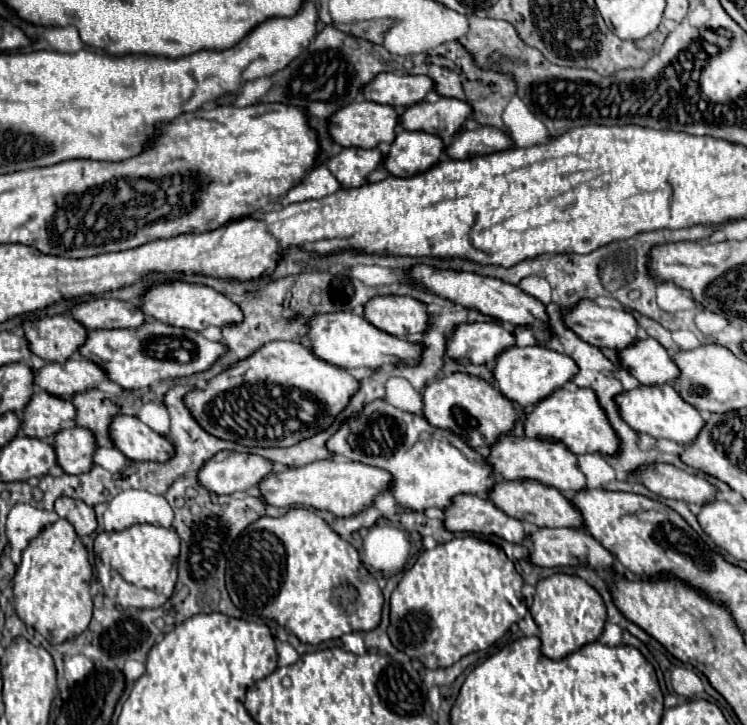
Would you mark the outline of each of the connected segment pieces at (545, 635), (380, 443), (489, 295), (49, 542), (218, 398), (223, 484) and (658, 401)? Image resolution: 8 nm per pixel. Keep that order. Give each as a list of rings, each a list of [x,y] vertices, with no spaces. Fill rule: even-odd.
[[[554,574],[540,580],[536,584],[530,614],[540,630],[542,654],[552,660],[560,660],[580,650],[584,644],[596,642],[606,624],[606,606],[602,596],[582,578],[570,574]]]
[[[374,400],[362,412],[340,426],[340,430],[328,440],[328,450],[336,456],[384,468],[392,474],[390,492],[400,506],[410,510],[426,508],[448,508],[452,498],[458,494],[490,494],[496,478],[492,466],[472,450],[464,440],[448,430],[434,428],[426,418],[402,412],[384,400]],[[428,432],[436,438],[436,446],[418,446],[420,436]],[[430,450],[430,452],[426,452]]]
[[[420,264],[414,266],[408,274],[414,274],[414,278],[422,278],[422,286],[426,286],[426,290],[448,298],[456,304],[462,304],[466,308],[474,308],[486,316],[496,318],[498,322],[504,324],[512,324],[512,326],[532,326],[532,332],[536,336],[538,342],[546,344],[552,338],[552,332],[548,328],[548,312],[546,312],[546,304],[540,302],[538,298],[526,294],[524,290],[520,290],[514,284],[508,282],[498,282],[498,278],[488,278],[488,276],[480,276],[480,274],[470,274],[470,272],[452,272],[452,270],[436,270],[432,266]]]
[[[68,520],[50,524],[22,552],[22,564],[14,576],[14,608],[18,618],[40,632],[50,644],[62,644],[82,634],[92,618],[88,552]]]
[[[270,342],[250,358],[214,376],[206,390],[186,396],[186,406],[200,426],[242,446],[294,446],[326,430],[358,392],[358,380],[344,368],[318,358],[302,342]]]
[[[222,450],[198,472],[202,486],[216,494],[234,494],[256,488],[270,472],[272,462],[258,454]]]
[[[638,386],[636,390],[620,394],[618,406],[622,410],[622,418],[636,432],[650,434],[652,438],[666,438],[682,446],[692,444],[706,424],[700,412],[688,404],[672,386]]]

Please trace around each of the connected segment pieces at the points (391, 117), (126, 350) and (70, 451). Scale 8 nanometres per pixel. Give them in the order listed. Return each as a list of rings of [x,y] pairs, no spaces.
[[[362,100],[362,102],[354,102],[354,104],[338,110],[338,114],[334,114],[334,118],[330,118],[330,134],[332,134],[334,142],[338,142],[340,146],[376,148],[378,144],[394,142],[398,124],[400,124],[400,116],[396,114],[394,106]]]
[[[148,318],[146,324],[136,330],[92,330],[88,332],[86,344],[80,346],[78,352],[102,366],[108,372],[108,378],[126,390],[146,390],[150,384],[160,380],[192,376],[210,370],[226,350],[226,344],[206,340],[198,332]]]
[[[66,428],[54,436],[54,450],[58,464],[64,468],[66,474],[86,474],[94,462],[96,438],[94,432],[88,428]]]

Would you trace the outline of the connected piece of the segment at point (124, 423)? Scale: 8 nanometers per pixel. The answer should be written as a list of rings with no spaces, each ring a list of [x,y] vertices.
[[[118,416],[110,424],[110,436],[114,444],[130,460],[166,462],[174,456],[174,444],[140,422],[136,416]]]

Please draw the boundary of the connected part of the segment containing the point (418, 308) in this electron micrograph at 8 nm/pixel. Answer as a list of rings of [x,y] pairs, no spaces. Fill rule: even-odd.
[[[376,296],[366,304],[366,318],[376,328],[410,342],[420,340],[430,326],[426,304],[410,296]]]

